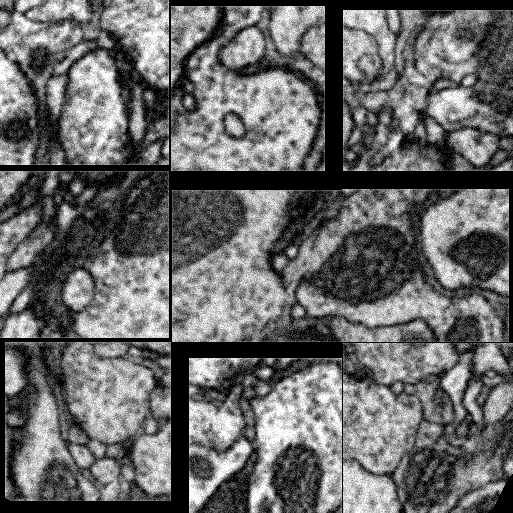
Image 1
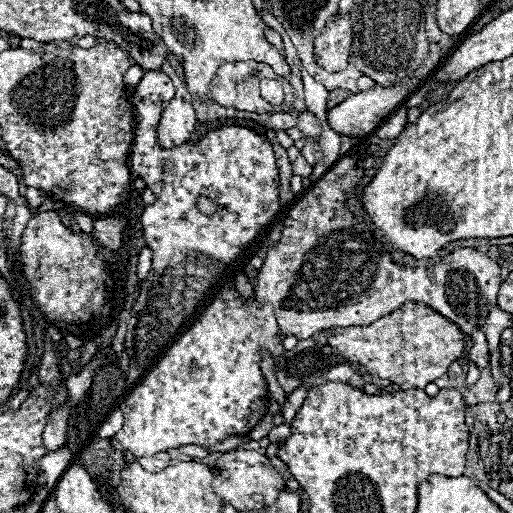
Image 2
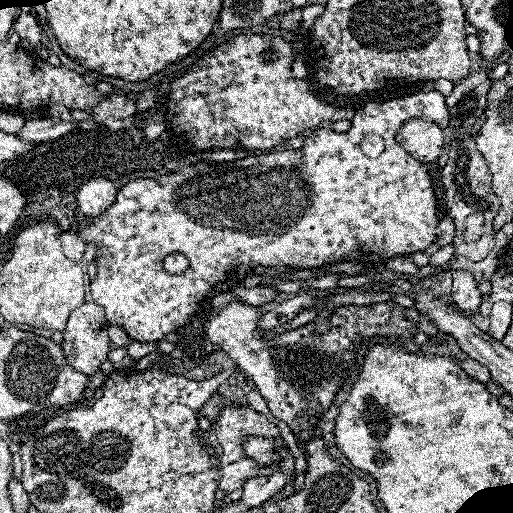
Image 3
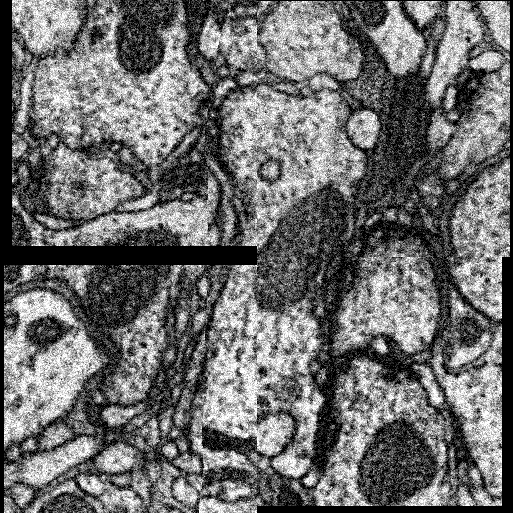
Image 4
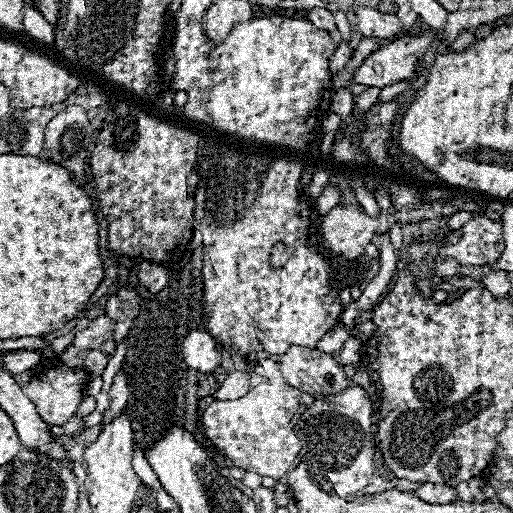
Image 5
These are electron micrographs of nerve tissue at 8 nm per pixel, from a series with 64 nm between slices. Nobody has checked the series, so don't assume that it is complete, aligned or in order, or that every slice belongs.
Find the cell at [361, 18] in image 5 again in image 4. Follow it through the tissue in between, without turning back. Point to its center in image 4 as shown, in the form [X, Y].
[119, 458]

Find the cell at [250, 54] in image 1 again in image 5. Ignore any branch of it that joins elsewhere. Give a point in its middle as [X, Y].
[225, 12]

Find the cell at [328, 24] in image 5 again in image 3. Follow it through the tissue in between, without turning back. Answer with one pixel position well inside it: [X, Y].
[446, 231]

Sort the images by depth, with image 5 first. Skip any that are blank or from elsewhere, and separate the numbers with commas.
5, 3, 4, 2, 1

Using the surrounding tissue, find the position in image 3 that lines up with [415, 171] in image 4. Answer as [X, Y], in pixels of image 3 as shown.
[114, 130]

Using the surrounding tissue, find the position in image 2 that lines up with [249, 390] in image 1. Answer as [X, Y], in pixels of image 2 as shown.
[271, 443]

